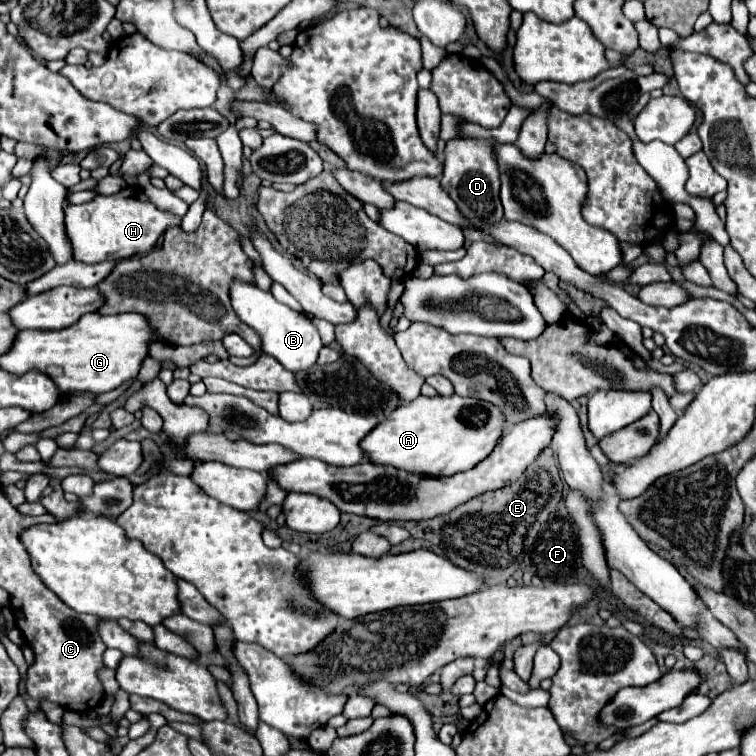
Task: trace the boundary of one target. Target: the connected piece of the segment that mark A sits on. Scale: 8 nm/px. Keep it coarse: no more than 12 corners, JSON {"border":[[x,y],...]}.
{"border":[[419,396],[363,438],[375,464],[453,476],[485,460],[503,412]]}

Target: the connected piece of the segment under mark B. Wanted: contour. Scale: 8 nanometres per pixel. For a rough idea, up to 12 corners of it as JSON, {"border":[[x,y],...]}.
{"border":[[251,282],[229,288],[239,320],[289,372],[311,368],[321,344],[305,314]]}

